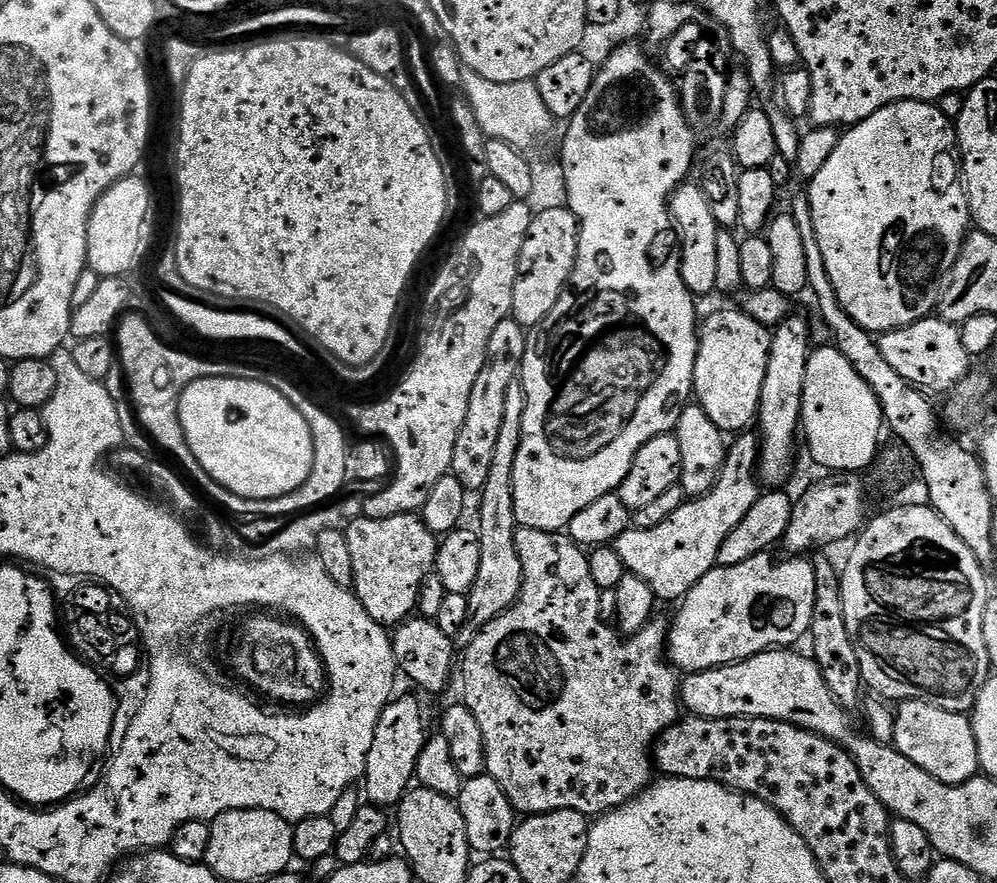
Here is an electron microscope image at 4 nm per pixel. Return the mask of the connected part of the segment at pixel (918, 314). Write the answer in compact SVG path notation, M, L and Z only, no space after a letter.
M899 100L897 104L888 104L882 110L870 114L870 118L866 118L861 124L851 125L841 135L826 166L822 166L822 170L818 170L818 174L807 185L806 195L814 218L814 230L818 234L818 246L822 246L822 262L826 262L826 274L830 274L834 294L838 294L838 302L844 307L846 314L850 314L850 318L854 318L854 322L858 322L858 326L868 332L883 334L895 328L905 328L919 320L927 320L935 313L938 285L956 265L964 239L970 231L968 194L962 179L962 164L954 151L956 147L956 125L946 118L946 114L942 114L942 110L935 103Z

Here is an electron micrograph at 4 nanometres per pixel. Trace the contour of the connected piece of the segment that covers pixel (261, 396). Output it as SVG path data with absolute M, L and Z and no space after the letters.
M207 376L180 395L180 428L194 458L212 480L247 500L290 494L310 478L314 438L310 426L278 389L238 376Z

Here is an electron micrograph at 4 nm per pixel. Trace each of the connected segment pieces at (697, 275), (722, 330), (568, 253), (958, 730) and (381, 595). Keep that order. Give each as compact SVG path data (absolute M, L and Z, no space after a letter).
M685 182L672 194L670 211L673 225L678 229L678 251L680 254L680 273L682 282L688 287L693 297L713 295L718 282L718 248L719 226L714 222L714 214L710 210L710 202L706 202L706 194L697 184Z
M716 312L703 317L698 328L698 347L694 366L695 403L725 434L740 434L753 427L760 408L762 382L772 345L772 332L745 312Z
M567 206L544 208L541 212L539 209L533 215L526 242L522 242L512 299L511 319L517 320L525 330L536 328L538 322L554 310L554 302L558 302L568 287L568 279L576 265L579 241L580 223Z
M905 700L895 709L894 715L894 747L910 758L914 766L926 770L926 774L943 784L965 784L976 779L981 771L978 742L974 738L972 721L965 713L942 710L921 700Z
M416 514L377 520L361 515L359 519L352 520L346 525L346 542L350 542L350 559L354 561L352 588L362 602L366 614L370 614L374 622L385 626L399 626L417 611L420 583L436 567L437 533L431 532Z

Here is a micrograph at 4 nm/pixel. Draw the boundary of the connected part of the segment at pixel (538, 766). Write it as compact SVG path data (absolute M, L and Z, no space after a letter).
M533 528L516 529L516 553L522 562L524 581L520 587L520 596L494 622L472 639L464 652L464 696L462 703L474 714L474 722L482 732L484 743L484 767L487 775L502 786L506 798L512 803L517 813L537 816L554 810L578 810L578 814L595 818L614 810L625 800L631 800L637 792L644 791L654 780L654 764L650 759L650 749L661 732L676 723L682 716L680 702L680 681L677 669L666 659L666 641L669 621L653 618L641 632L631 638L625 638L611 623L600 616L598 598L601 588L590 578L590 566L585 549L569 540L567 535L543 532Z

